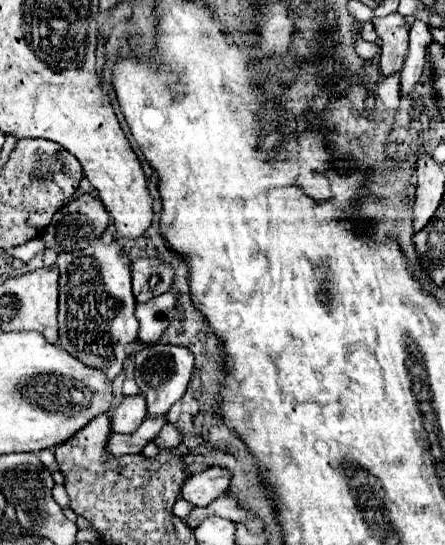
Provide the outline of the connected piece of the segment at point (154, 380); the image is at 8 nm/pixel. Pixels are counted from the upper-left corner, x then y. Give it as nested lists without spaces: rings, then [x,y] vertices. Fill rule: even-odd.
[[[154,344],[154,346],[146,346],[140,352],[136,352],[136,372],[134,372],[134,376],[136,376],[136,384],[138,384],[140,392],[146,398],[148,416],[168,414],[168,410],[184,396],[192,368],[194,368],[194,356],[188,348]]]

